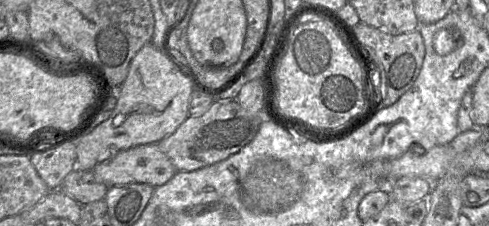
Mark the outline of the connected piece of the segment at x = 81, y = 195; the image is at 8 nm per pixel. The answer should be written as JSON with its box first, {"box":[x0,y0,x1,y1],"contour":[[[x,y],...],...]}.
{"box":[60,169,109,205],"contour":[[[76,169],[62,181],[60,190],[80,205],[103,200],[109,187],[96,180],[92,171]]]}

